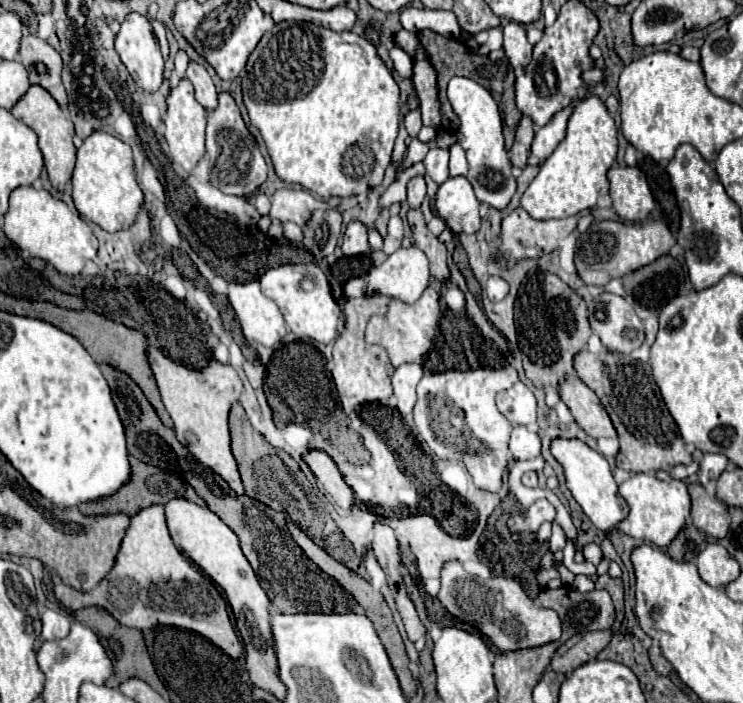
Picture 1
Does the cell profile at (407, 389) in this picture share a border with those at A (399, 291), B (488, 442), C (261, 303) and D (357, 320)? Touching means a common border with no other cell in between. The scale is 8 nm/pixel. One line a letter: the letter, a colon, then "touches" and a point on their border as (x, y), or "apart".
A: apart
B: touches (416, 394)
C: apart
D: touches (391, 384)

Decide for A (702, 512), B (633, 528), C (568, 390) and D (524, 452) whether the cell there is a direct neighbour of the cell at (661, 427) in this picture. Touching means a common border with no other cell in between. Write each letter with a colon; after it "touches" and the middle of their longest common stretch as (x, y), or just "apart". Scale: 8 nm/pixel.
A: apart
B: touches (641, 472)
C: touches (599, 401)
D: apart

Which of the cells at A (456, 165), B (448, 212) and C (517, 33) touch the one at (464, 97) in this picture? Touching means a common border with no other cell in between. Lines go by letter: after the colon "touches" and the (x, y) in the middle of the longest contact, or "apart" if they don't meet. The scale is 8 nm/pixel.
A: touches (465, 157)
B: touches (473, 191)
C: apart

